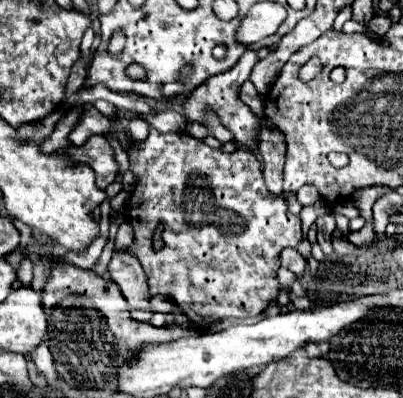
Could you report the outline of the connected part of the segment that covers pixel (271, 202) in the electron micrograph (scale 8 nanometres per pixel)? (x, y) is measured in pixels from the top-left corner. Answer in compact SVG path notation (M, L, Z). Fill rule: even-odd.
M150 129L148 139L144 141L134 141L128 149L128 157L130 157L130 169L134 173L134 191L128 199L126 205L126 221L134 227L134 241L128 247L128 251L132 255L138 257L138 261L144 267L144 273L148 277L148 287L152 295L164 295L168 299L174 299L176 303L222 303L222 305L246 305L246 307L256 307L256 309L266 309L270 305L270 301L274 301L278 297L278 279L276 279L276 271L280 269L280 249L292 245L296 247L302 239L302 225L300 225L300 217L292 215L286 207L284 197L276 197L272 195L266 185L264 185L264 177L262 177L262 165L256 159L256 155L252 151L246 149L236 149L234 153L222 153L218 149L208 147L204 141L194 139L192 135L186 133L158 133L156 129ZM158 225L162 225L162 239L164 239L164 247L160 251L152 249L152 233L158 229Z

